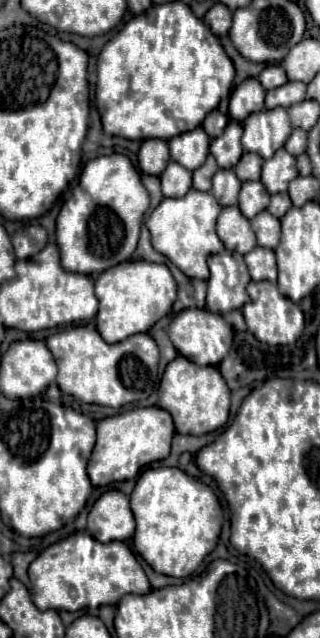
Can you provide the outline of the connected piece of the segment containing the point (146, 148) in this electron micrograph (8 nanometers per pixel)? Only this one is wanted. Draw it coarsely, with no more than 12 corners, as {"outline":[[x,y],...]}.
{"outline":[[144,140],[138,164],[144,174],[160,176],[170,150],[164,140]]}

